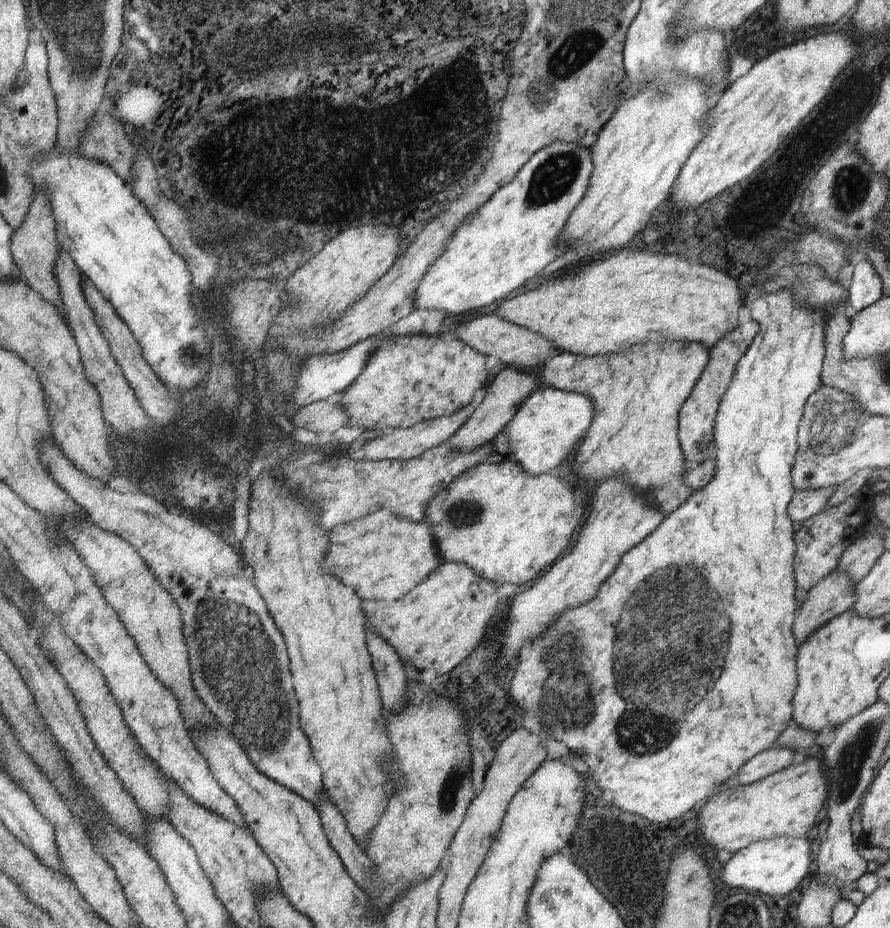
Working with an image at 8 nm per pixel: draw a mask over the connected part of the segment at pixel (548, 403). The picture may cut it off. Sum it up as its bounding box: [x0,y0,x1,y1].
[504,387,596,475]

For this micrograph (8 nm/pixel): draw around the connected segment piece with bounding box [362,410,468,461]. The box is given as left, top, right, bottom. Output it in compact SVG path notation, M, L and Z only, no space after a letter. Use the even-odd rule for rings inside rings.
M460 410L459 412L455 412L454 415L429 419L406 429L385 429L380 437L373 439L371 442L367 442L366 445L362 445L363 458L367 461L385 459L409 460L421 456L430 448L447 443L464 426L466 423L465 420L468 420L467 414L465 414L465 410Z

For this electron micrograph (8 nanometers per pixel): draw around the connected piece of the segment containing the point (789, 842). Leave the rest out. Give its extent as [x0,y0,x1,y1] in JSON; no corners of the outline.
[719,837,809,896]

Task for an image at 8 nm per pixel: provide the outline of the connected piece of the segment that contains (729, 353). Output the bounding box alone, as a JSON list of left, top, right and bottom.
[680,321,759,465]

